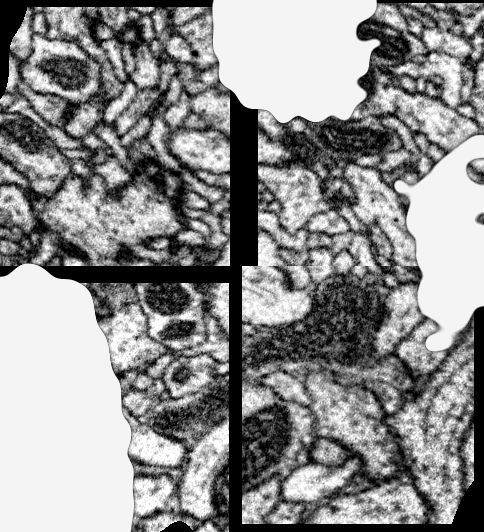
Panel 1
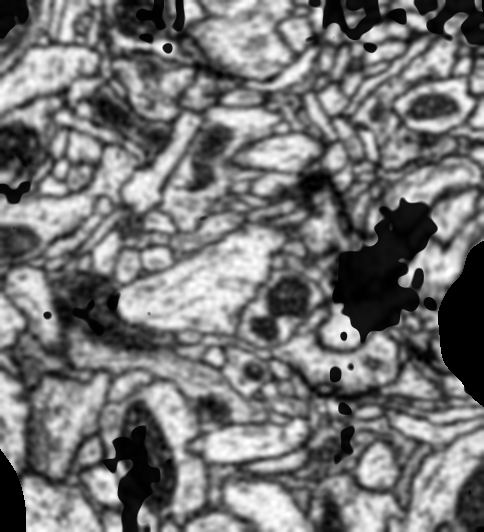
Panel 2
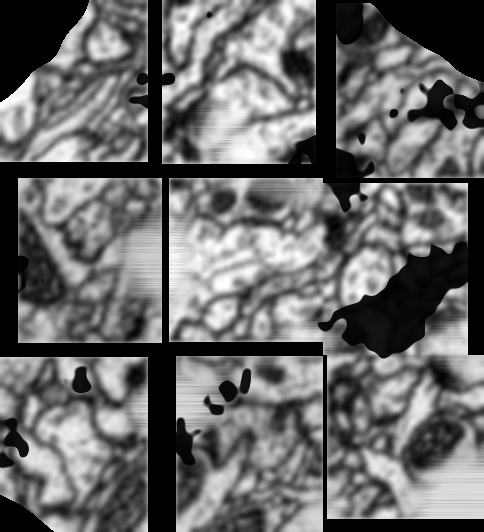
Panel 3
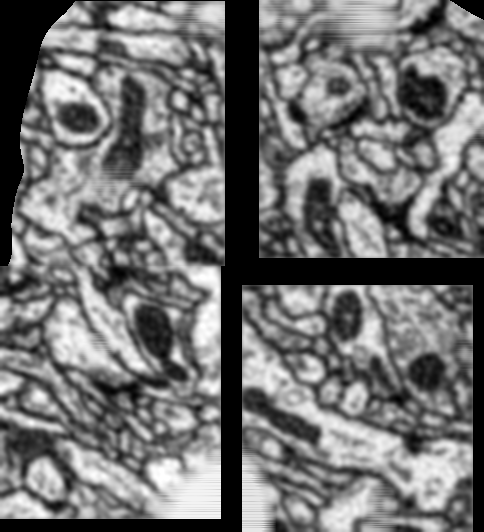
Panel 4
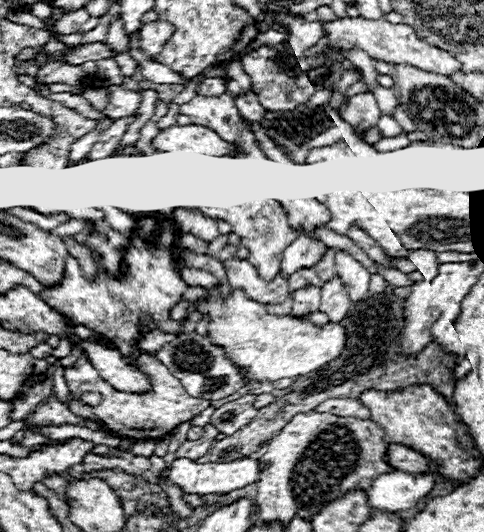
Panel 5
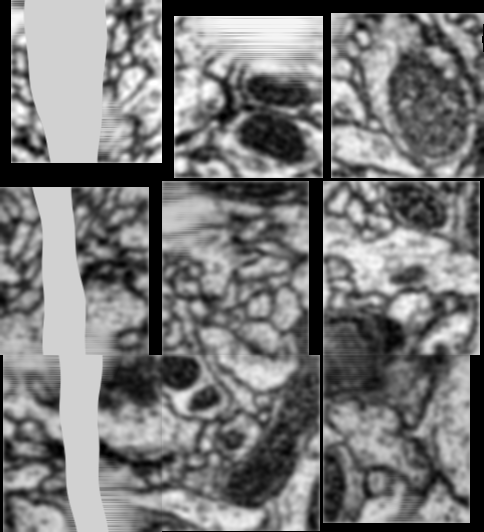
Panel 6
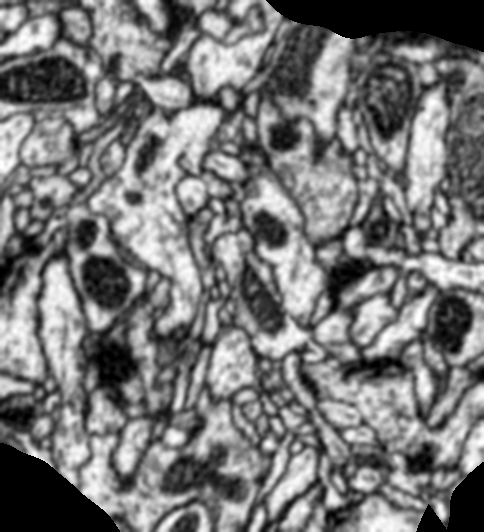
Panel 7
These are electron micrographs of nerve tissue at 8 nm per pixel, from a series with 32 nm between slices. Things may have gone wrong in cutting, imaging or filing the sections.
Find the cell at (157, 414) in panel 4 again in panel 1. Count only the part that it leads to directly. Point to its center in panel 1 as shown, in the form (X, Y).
(183, 376)

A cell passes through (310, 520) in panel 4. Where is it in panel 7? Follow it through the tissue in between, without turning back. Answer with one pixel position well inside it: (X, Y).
(105, 89)

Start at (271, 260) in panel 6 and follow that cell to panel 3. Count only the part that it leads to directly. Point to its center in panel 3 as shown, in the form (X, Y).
(260, 331)

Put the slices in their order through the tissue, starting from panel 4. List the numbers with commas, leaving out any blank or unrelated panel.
4, 7, 3, 2, 5, 1, 6

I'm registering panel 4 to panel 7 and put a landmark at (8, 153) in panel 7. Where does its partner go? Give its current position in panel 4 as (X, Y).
(178, 473)

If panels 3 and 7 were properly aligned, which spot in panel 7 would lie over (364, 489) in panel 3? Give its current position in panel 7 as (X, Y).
(443, 246)

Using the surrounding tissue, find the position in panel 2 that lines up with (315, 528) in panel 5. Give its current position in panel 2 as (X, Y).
(156, 527)

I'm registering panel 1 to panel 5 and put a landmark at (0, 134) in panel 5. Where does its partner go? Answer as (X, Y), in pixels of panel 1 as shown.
(48, 73)

